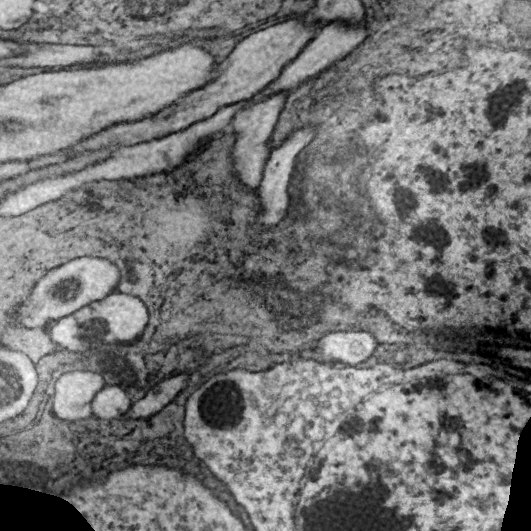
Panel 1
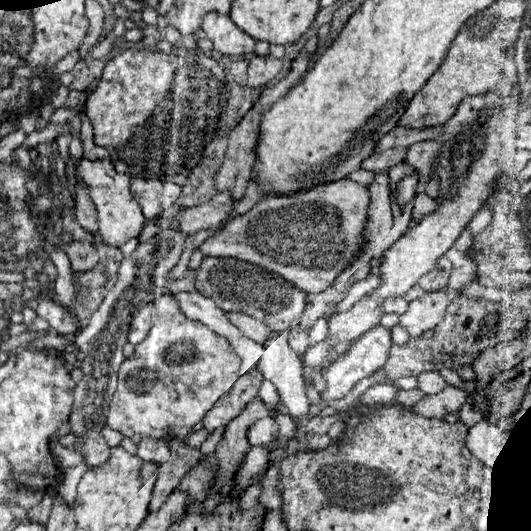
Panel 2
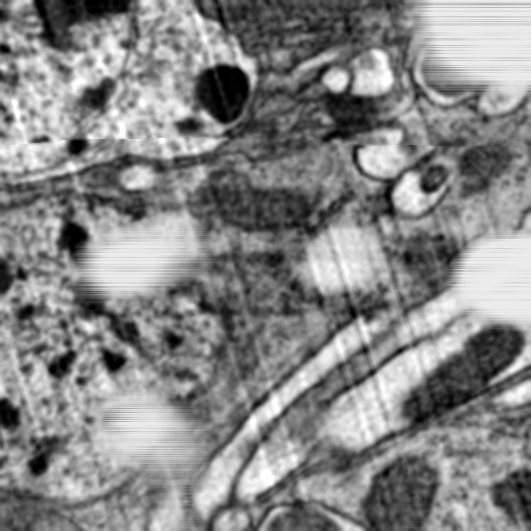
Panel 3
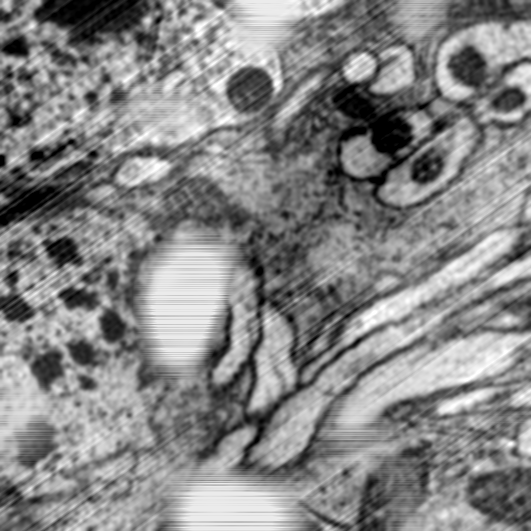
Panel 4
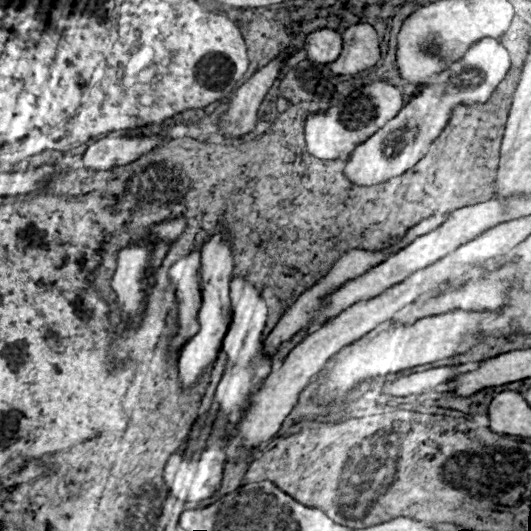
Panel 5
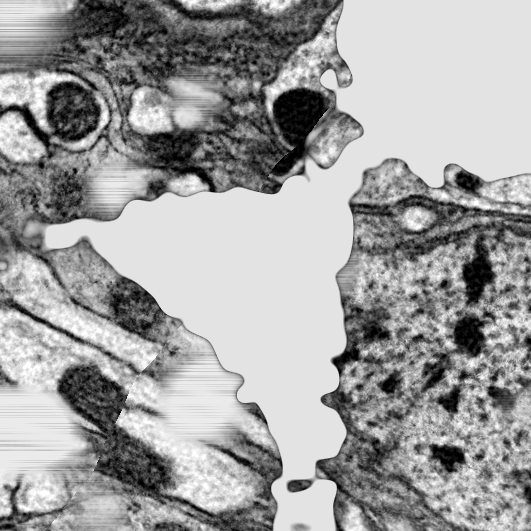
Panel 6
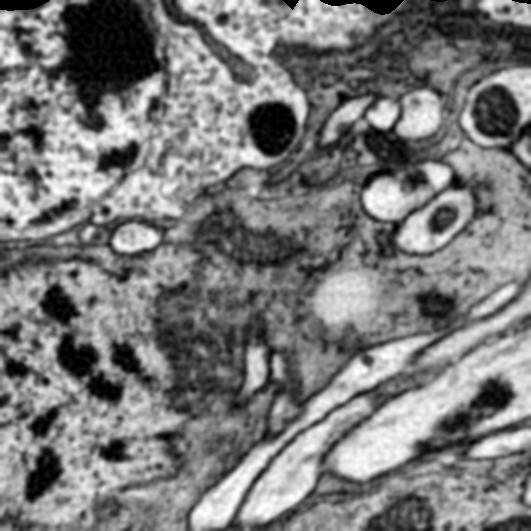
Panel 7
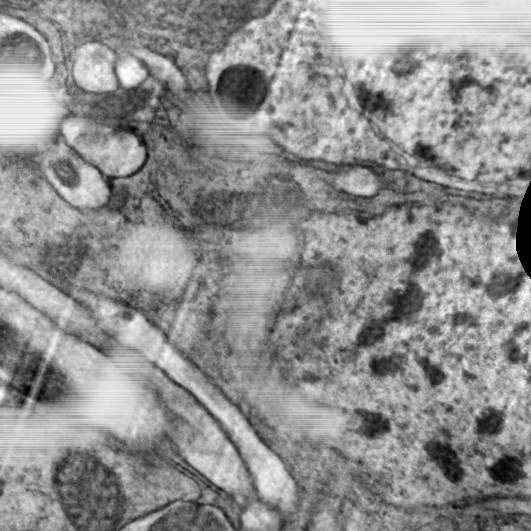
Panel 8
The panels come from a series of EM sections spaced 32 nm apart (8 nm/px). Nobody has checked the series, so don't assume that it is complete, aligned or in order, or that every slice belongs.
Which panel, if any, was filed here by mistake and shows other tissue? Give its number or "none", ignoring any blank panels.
2

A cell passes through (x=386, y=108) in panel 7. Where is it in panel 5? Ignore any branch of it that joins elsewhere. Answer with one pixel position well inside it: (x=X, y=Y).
(x=324, y=46)

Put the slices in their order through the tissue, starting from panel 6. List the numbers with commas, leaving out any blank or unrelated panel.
6, 3, 8, 7, 1, 4, 5

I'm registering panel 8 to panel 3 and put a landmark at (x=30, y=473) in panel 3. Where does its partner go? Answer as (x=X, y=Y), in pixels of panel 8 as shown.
(x=462, y=481)

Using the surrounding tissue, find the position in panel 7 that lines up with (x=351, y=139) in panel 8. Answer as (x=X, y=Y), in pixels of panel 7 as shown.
(x=139, y=197)

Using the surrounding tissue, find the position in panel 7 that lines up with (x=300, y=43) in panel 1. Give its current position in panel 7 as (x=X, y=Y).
(x=256, y=497)

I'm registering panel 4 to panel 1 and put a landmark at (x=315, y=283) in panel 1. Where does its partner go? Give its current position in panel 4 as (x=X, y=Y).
(x=181, y=229)

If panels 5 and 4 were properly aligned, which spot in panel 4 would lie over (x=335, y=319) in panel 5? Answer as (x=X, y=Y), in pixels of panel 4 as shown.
(x=366, y=339)

